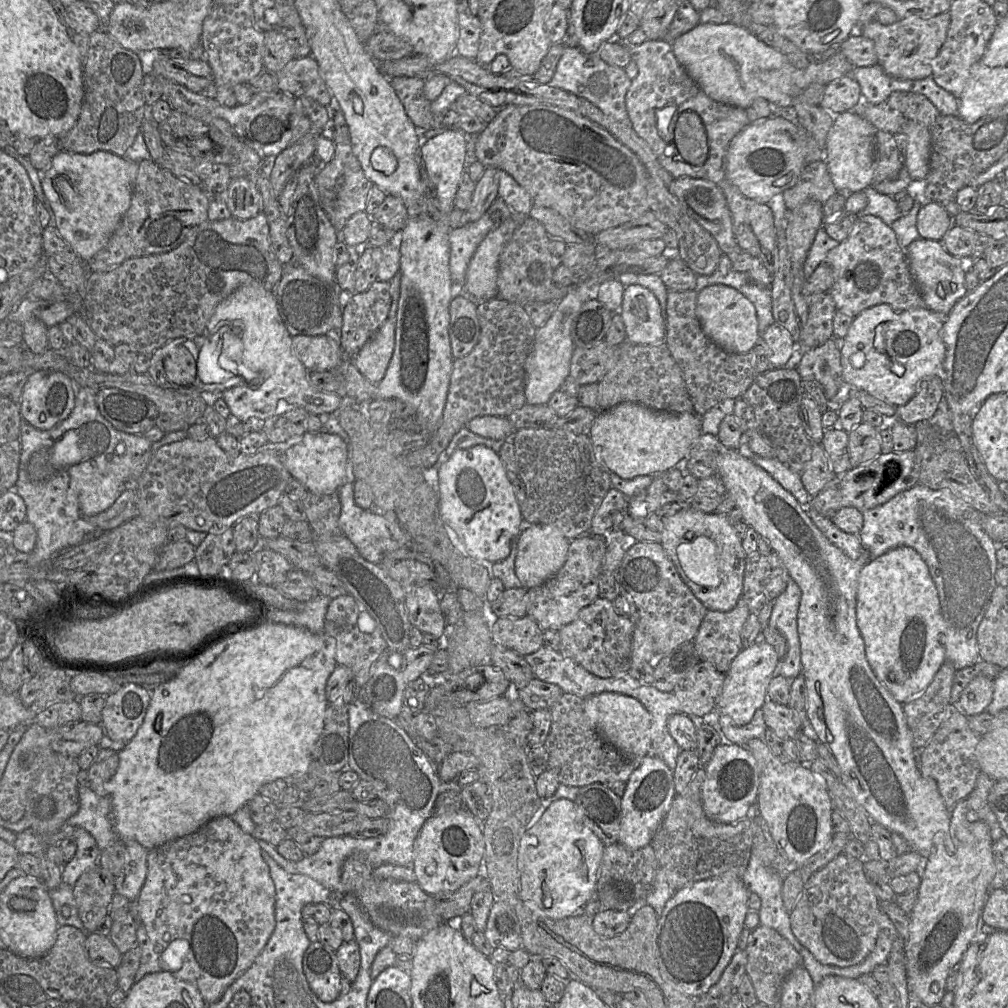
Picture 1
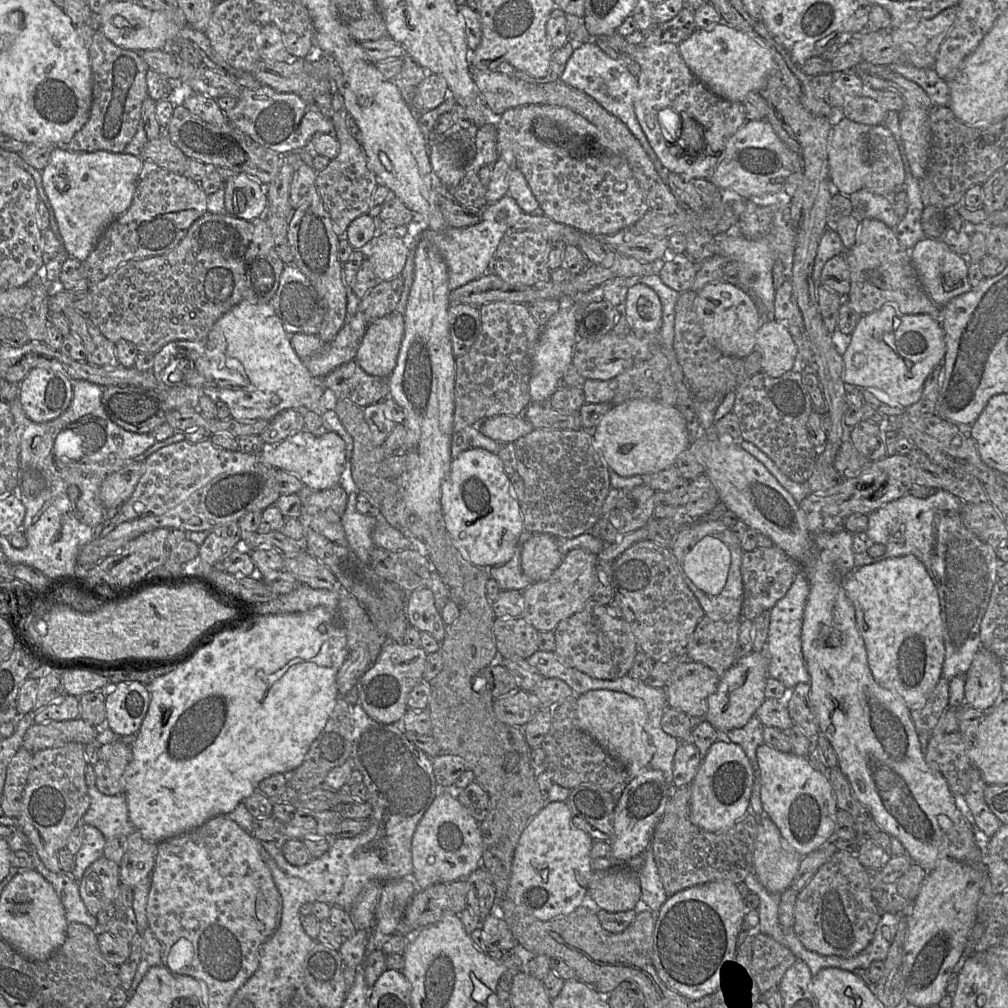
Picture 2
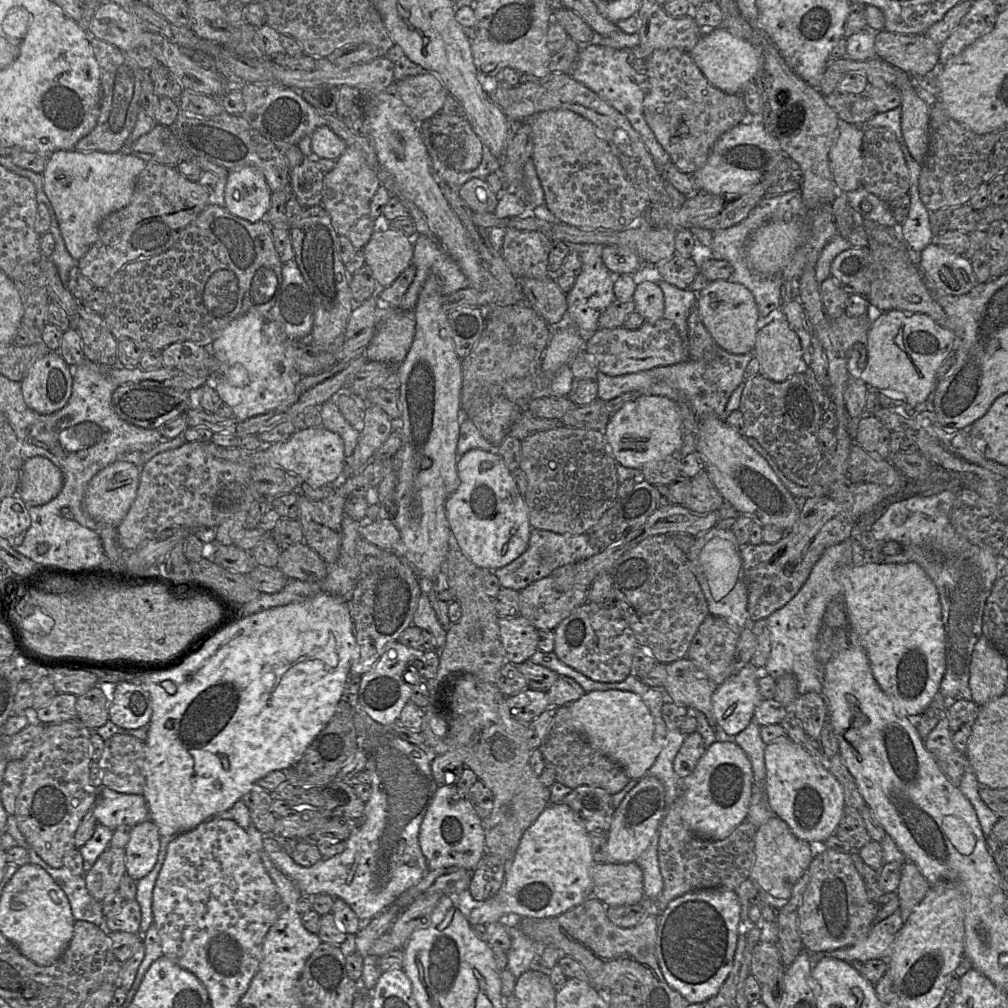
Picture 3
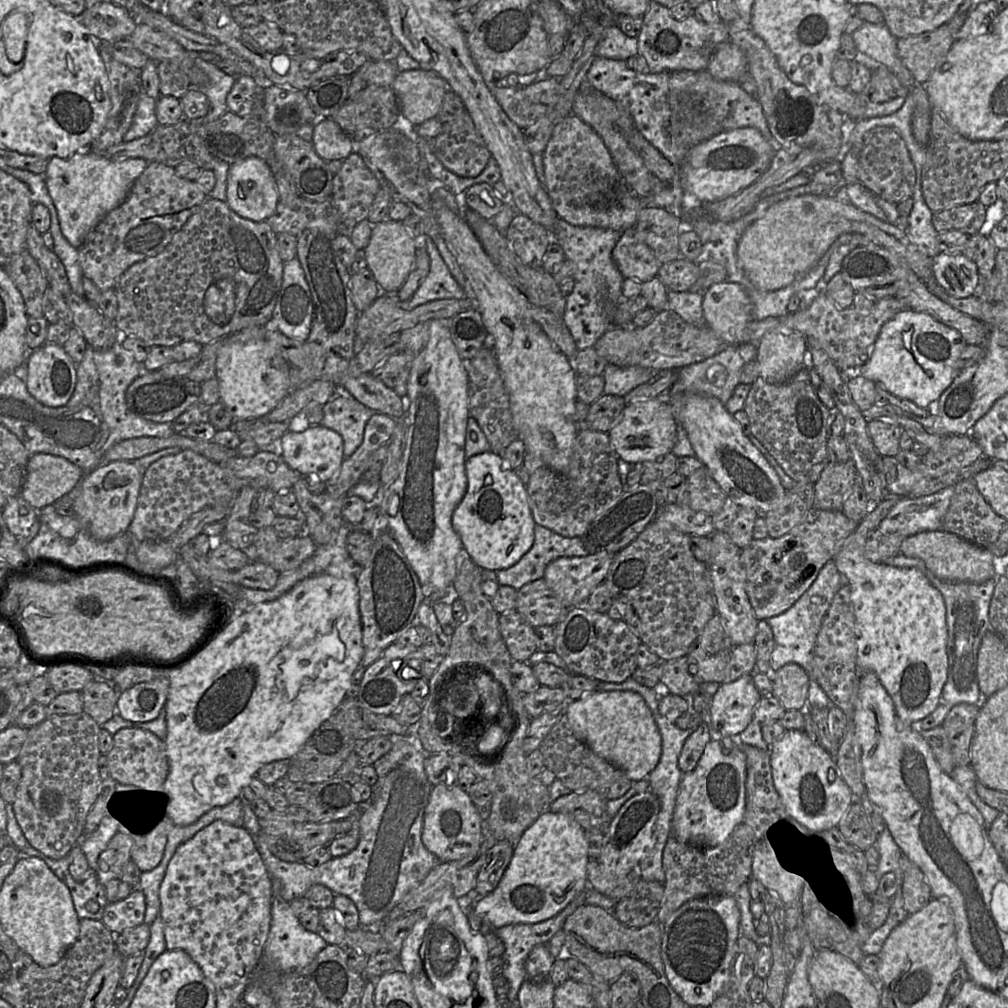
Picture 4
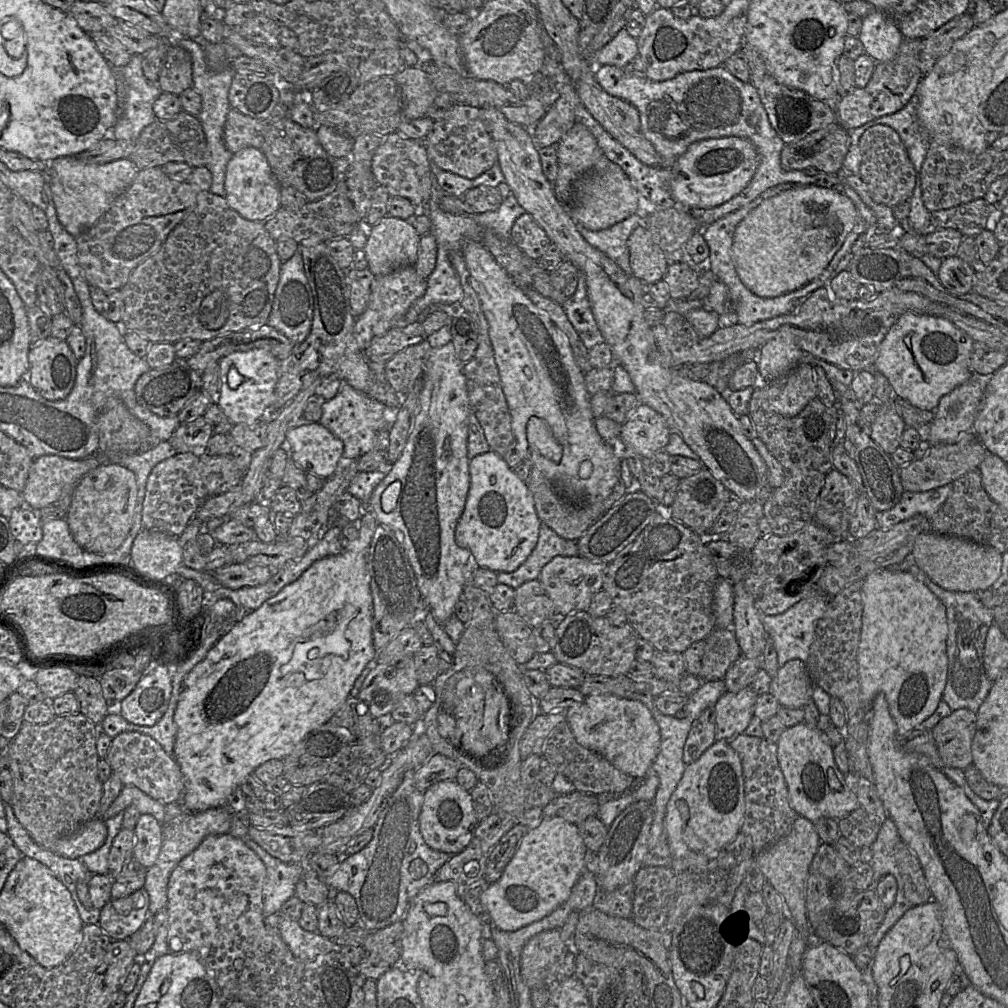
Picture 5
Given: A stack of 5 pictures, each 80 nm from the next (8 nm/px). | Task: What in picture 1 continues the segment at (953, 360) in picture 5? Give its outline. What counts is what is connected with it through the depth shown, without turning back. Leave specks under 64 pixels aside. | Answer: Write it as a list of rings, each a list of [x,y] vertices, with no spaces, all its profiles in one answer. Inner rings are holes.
[[[878,304],[854,317],[843,338],[841,365],[844,383],[863,389],[878,399],[895,406],[906,404],[916,393],[919,382],[942,370],[946,348],[941,338],[946,315],[928,308],[897,311],[888,304]]]

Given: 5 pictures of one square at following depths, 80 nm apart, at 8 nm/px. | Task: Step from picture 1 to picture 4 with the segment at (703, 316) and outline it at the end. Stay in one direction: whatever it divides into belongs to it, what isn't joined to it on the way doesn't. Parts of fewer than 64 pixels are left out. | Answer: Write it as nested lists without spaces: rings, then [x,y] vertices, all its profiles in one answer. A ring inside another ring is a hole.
[[[723,281],[703,293],[704,324],[726,345],[744,344],[744,331],[753,320],[753,304],[743,286]]]

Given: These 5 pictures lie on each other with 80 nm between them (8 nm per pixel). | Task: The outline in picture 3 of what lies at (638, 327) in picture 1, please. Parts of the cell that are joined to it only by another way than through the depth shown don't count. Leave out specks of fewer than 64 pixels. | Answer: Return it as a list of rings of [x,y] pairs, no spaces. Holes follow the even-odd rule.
[[[645,280],[639,283],[632,300],[635,312],[643,316],[646,323],[654,323],[664,317],[664,294],[656,282]]]

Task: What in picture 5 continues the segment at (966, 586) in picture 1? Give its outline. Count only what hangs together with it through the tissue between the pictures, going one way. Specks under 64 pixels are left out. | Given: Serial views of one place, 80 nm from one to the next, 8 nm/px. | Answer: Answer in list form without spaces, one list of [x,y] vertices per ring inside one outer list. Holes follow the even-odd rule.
[[[953,483],[925,491],[904,491],[900,501],[891,509],[877,512],[877,528],[889,530],[894,525],[915,515],[923,515],[931,520],[953,491]],[[911,554],[907,555],[902,563],[889,568],[893,568],[896,571],[909,571],[916,579],[924,583],[944,604],[948,624],[948,671],[941,699],[948,704],[952,711],[966,708],[977,714],[993,685],[993,682],[986,675],[983,663],[986,636],[989,628],[994,624],[992,609],[983,605],[978,593],[949,591],[936,584],[916,565]]]

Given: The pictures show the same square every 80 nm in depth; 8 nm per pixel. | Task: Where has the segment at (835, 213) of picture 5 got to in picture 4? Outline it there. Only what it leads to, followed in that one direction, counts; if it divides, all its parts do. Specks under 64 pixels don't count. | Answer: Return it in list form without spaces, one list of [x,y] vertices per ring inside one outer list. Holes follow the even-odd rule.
[[[802,195],[797,197],[788,198],[782,201],[779,201],[773,204],[765,214],[753,222],[751,225],[747,227],[745,232],[743,233],[742,237],[740,238],[738,245],[737,245],[737,257],[741,267],[743,268],[744,272],[746,273],[748,279],[751,283],[761,291],[776,291],[791,285],[795,282],[798,278],[806,274],[813,266],[815,266],[820,258],[826,253],[829,249],[831,244],[842,234],[844,233],[860,233],[861,235],[865,235],[870,238],[877,246],[886,248],[890,251],[897,253],[904,262],[908,265],[908,267],[917,275],[917,277],[921,280],[921,282],[926,286],[927,290],[934,295],[935,287],[940,287],[937,283],[933,272],[932,272],[932,258],[928,257],[927,255],[923,255],[921,252],[918,251],[915,245],[911,244],[905,230],[897,227],[895,224],[890,224],[887,221],[879,220],[878,218],[856,208],[848,201],[843,200],[841,198],[837,198],[835,196],[816,196],[816,195]]]

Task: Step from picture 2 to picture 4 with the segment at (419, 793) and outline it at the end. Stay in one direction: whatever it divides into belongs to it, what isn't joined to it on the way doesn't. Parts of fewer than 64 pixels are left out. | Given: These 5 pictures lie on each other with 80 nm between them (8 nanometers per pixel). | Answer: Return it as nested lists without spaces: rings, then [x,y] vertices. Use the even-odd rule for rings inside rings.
[[[391,734],[392,742],[389,752],[378,759],[374,768],[378,775],[376,784],[372,787],[373,794],[370,800],[359,804],[359,843],[350,853],[333,857],[328,862],[310,867],[300,862],[286,862],[274,856],[262,836],[252,836],[266,870],[272,880],[280,883],[280,895],[290,902],[294,898],[304,897],[307,890],[314,884],[322,884],[333,891],[335,895],[343,894],[356,904],[359,911],[360,926],[364,929],[382,929],[391,910],[413,888],[418,887],[429,872],[441,861],[423,845],[421,835],[424,821],[424,812],[433,789],[424,768],[424,755],[417,751],[410,743],[405,742],[405,736]]]

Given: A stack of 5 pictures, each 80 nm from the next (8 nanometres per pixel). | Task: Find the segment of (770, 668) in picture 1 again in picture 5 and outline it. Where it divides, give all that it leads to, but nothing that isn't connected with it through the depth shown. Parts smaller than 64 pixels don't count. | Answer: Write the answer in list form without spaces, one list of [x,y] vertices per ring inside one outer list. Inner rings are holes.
[[[750,686],[738,692],[725,691],[714,705],[715,740],[731,740],[742,734],[754,716],[756,699]]]

